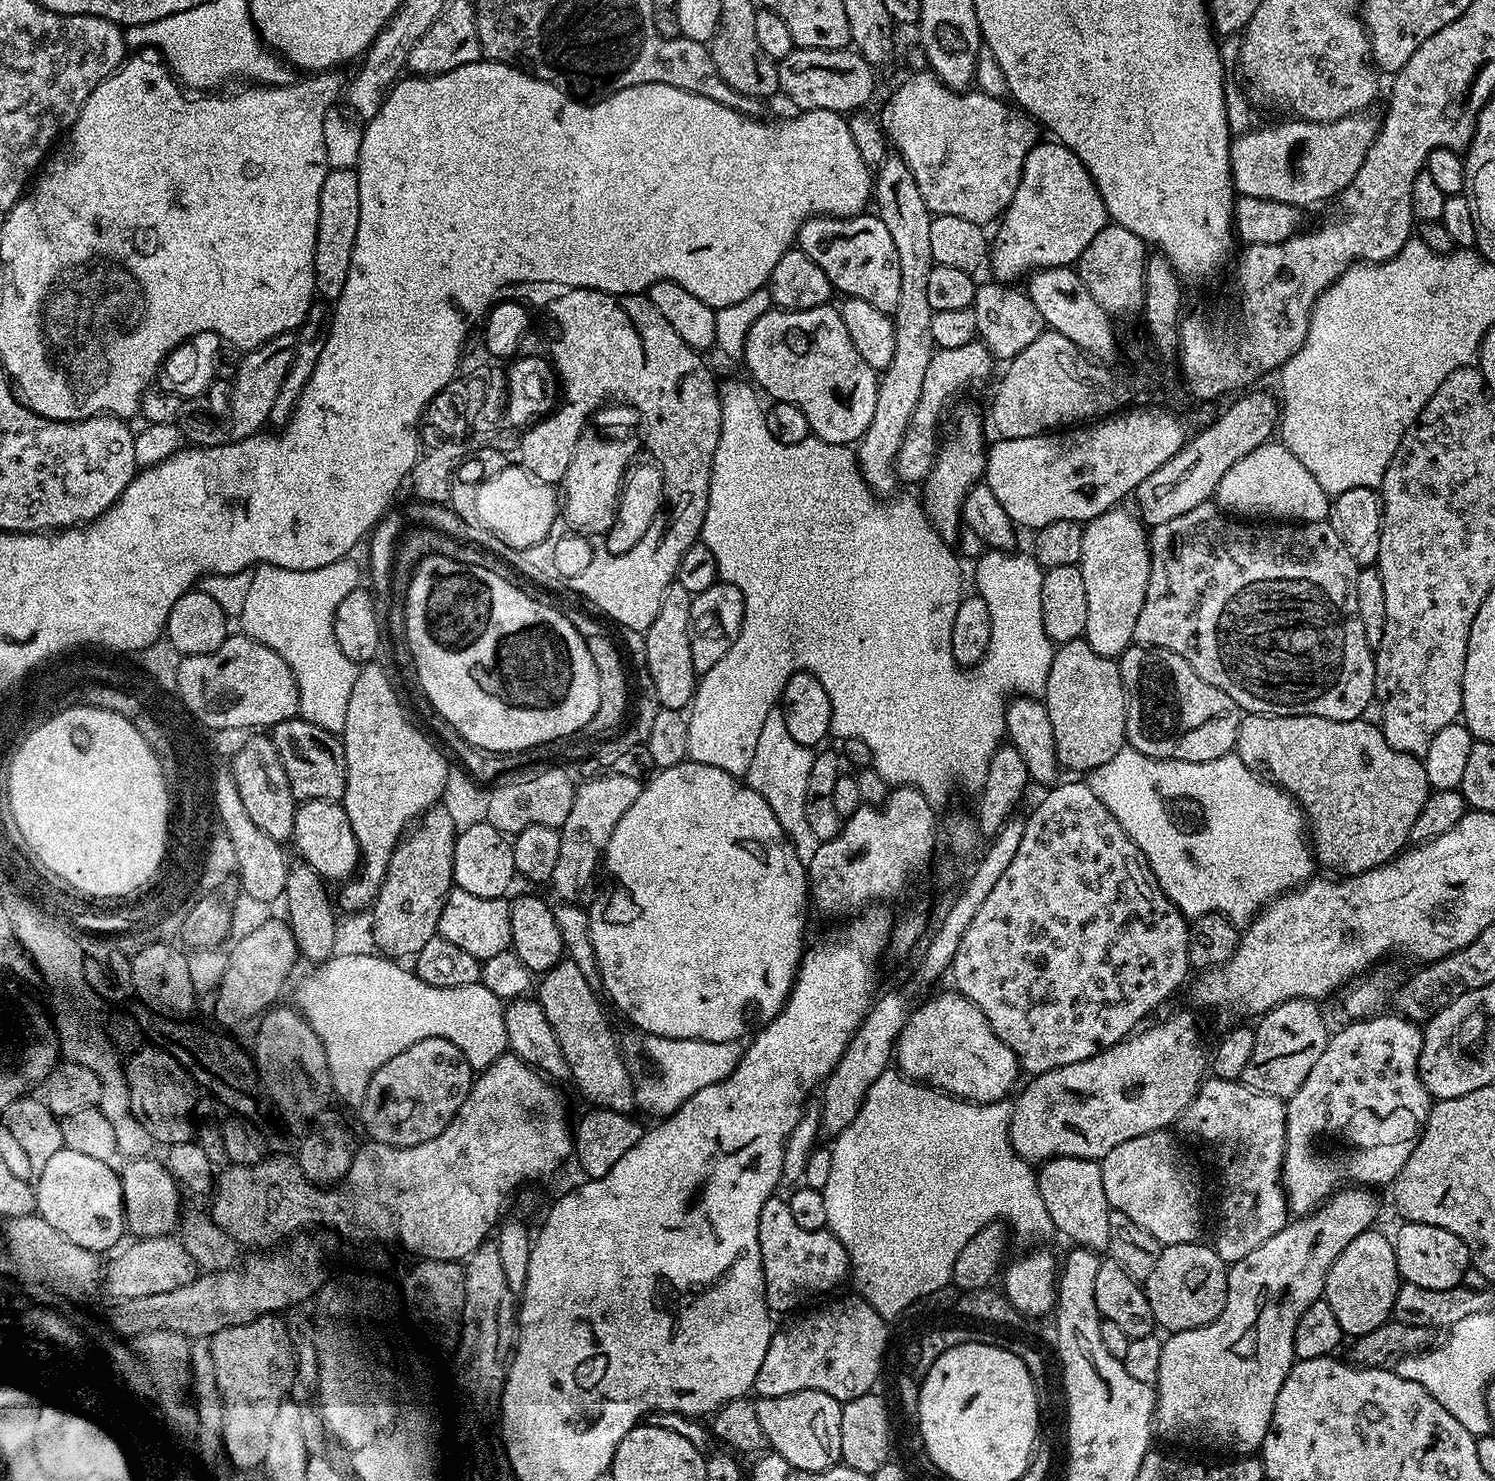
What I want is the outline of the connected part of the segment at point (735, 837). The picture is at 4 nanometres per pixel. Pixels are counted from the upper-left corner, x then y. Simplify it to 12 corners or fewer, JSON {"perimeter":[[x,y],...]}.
{"perimeter":[[661,768],[606,849],[603,989],[743,1041],[788,1003],[806,865],[762,794]]}

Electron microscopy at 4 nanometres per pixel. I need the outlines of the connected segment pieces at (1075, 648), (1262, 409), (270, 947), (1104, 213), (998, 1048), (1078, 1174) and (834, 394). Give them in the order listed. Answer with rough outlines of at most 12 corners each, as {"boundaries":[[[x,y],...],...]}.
{"boundaries":[[[1087,640],[1053,651],[1042,702],[1061,769],[1126,746],[1119,663]],[[1248,390],[1137,486],[1155,526],[1209,503],[1269,443],[1282,404]],[[287,919],[230,948],[214,993],[224,1024],[277,1003],[298,961]],[[1059,142],[1032,148],[990,244],[997,281],[1067,268],[1109,223]],[[955,990],[909,1015],[909,1080],[958,1100],[1005,1099],[1022,1072]],[[1056,1156],[1038,1168],[1053,1229],[1107,1249],[1100,1164]],[[770,307],[743,362],[811,435],[855,445],[877,369],[839,307]]]}

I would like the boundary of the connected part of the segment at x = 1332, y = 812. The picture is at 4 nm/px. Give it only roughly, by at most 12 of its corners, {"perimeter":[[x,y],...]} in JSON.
{"perimeter":[[1248,714],[1234,752],[1344,878],[1405,851],[1423,759],[1362,719]]}

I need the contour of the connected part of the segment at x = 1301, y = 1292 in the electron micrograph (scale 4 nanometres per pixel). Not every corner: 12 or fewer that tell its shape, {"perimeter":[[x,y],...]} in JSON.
{"perimeter":[[1344,1186],[1162,1343],[1154,1428],[1256,1454],[1302,1314],[1373,1227]]}

